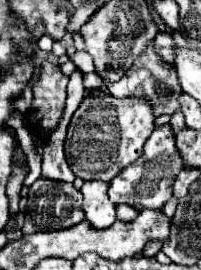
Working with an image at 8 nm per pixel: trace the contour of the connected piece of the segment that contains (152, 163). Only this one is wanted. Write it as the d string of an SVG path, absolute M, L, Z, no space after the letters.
M169 124L157 126L143 146L143 156L137 158L131 166L123 168L121 174L117 174L109 182L109 198L113 204L129 204L135 210L163 208L163 204L173 196L173 182L181 170L183 170L183 158L177 152L173 128Z

